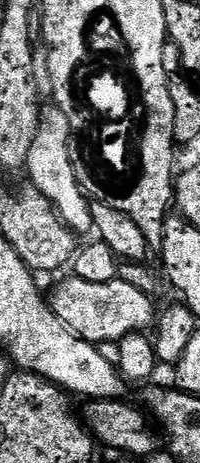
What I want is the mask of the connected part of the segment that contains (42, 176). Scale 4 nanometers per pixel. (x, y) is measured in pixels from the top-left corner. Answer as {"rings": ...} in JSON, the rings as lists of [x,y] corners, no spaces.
{"rings":[[[50,106],[43,111],[42,120],[38,124],[36,136],[28,150],[28,158],[24,169],[30,175],[29,183],[47,199],[57,212],[59,220],[75,234],[90,232],[94,227],[88,196],[77,182],[73,173],[72,159],[69,157],[68,119],[58,107]]]}

